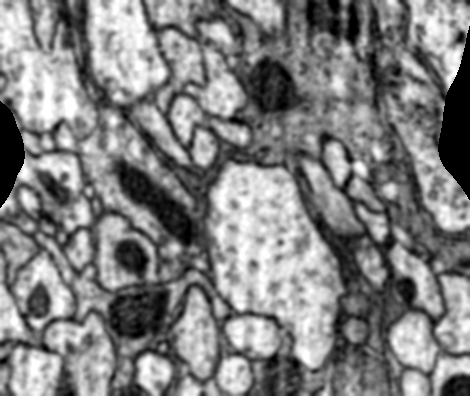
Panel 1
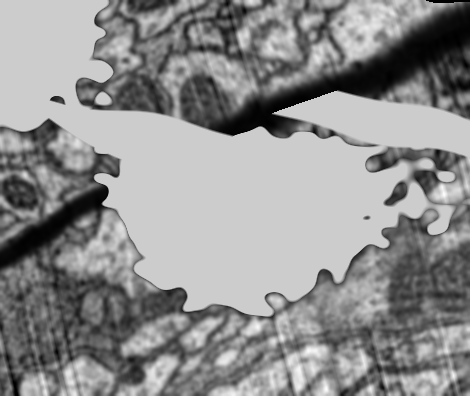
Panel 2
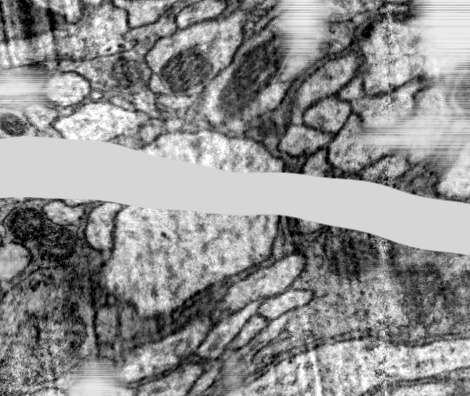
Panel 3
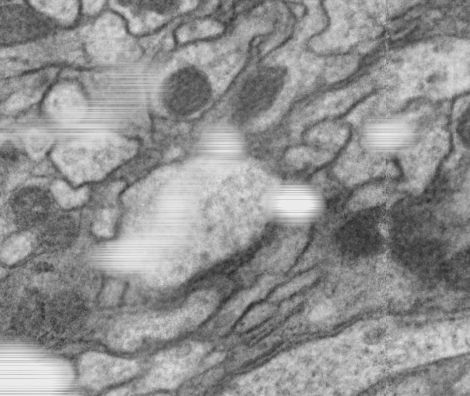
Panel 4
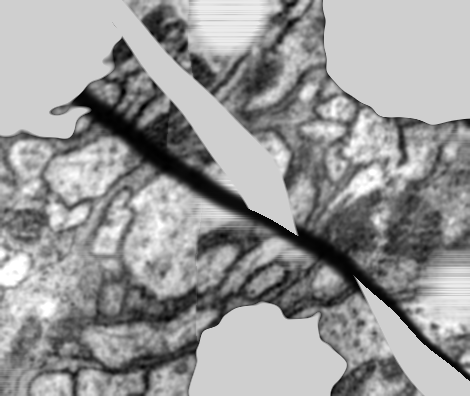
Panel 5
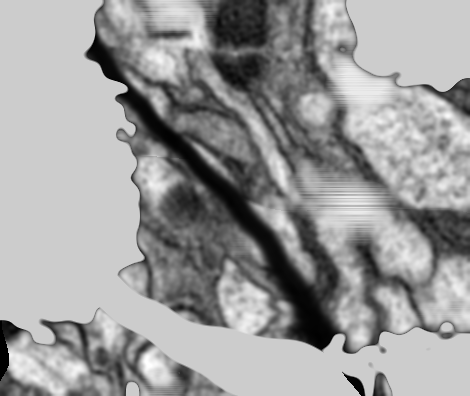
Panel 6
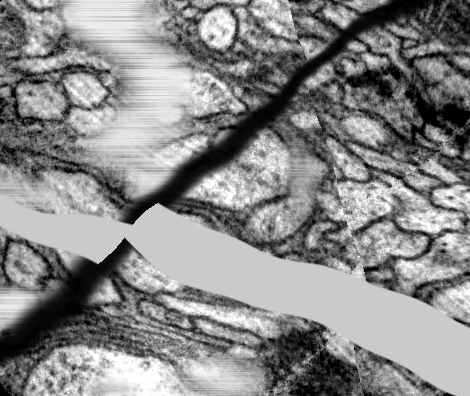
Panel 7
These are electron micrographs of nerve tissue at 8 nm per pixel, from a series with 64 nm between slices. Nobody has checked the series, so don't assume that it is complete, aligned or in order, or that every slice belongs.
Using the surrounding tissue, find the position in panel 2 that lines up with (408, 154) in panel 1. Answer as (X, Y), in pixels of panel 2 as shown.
(263, 375)

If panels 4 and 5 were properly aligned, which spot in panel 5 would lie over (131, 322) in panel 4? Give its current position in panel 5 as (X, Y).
(127, 340)

